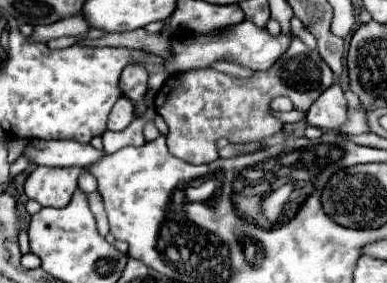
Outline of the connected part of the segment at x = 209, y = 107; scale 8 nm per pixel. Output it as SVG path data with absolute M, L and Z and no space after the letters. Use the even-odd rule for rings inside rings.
M299 37L291 41L291 47L275 61L275 65L267 71L253 73L251 77L239 79L227 73L221 73L217 69L203 69L203 71L187 71L187 73L177 73L171 75L165 85L157 91L155 95L155 109L157 113L165 119L169 133L167 133L167 147L169 153L191 163L191 165L201 165L201 163L211 163L219 157L217 149L217 139L227 137L231 143L251 143L251 141L261 141L267 139L283 129L281 119L277 119L271 113L271 101L275 97L289 97L295 105L295 109L307 111L311 103L323 93L333 83L333 71L329 65L321 59L319 51L309 49Z

